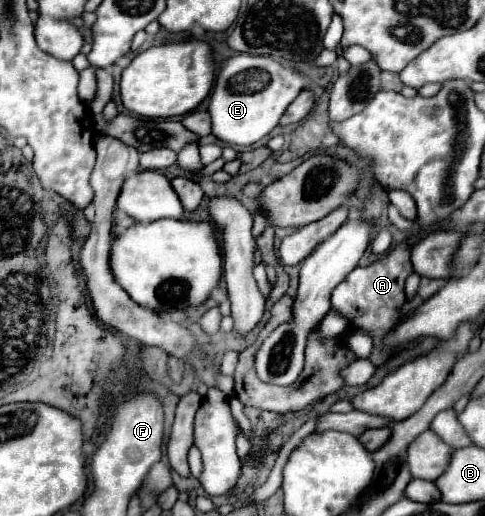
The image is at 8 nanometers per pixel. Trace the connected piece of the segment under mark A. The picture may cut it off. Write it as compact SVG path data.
M415 234L411 236L405 244L397 246L391 254L383 256L381 260L361 268L357 266L339 286L335 286L333 294L331 294L331 304L333 308L337 308L341 314L347 316L347 320L351 322L351 328L363 328L367 332L373 334L373 352L371 352L371 360L375 362L375 366L381 366L389 354L383 350L381 346L381 338L399 322L401 314L399 308L405 302L405 278L413 272L411 264L409 264L409 246L415 244L417 238L423 238L425 234Z

